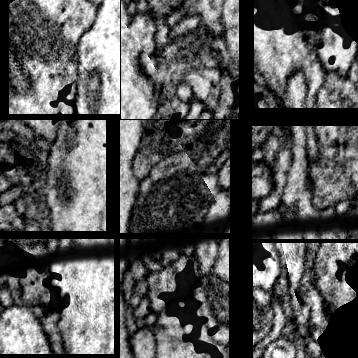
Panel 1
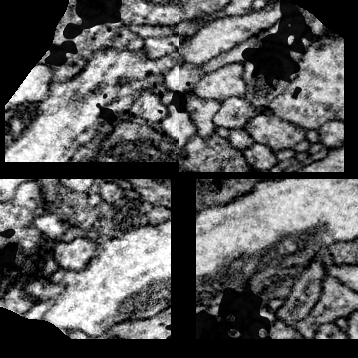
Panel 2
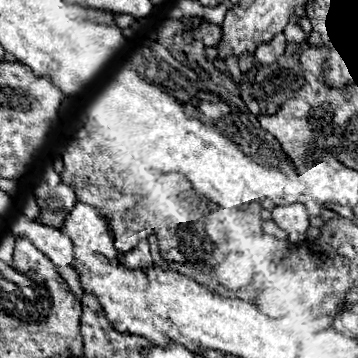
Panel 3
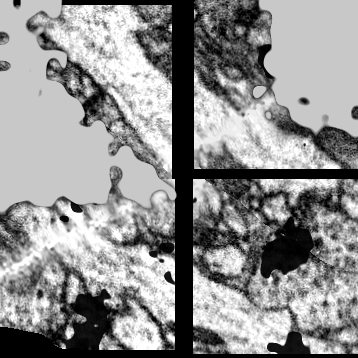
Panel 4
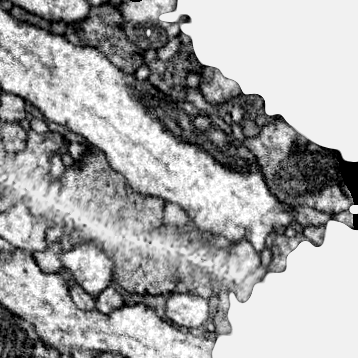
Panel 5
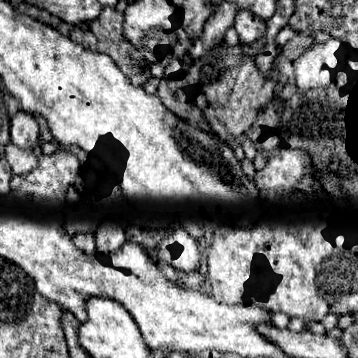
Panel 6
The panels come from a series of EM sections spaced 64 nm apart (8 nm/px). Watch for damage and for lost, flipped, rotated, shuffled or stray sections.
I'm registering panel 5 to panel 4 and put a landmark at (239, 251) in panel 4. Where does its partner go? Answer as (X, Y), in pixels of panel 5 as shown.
(206, 297)

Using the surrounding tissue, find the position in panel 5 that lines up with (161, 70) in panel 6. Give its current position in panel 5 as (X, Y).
(148, 59)

